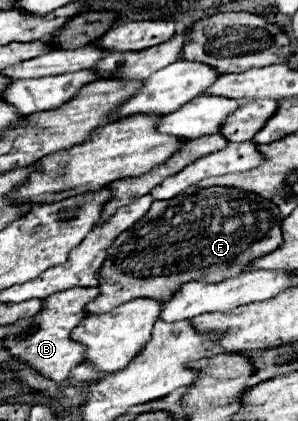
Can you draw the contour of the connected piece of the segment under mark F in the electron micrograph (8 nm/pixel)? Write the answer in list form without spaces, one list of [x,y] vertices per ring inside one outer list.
[[[232,187],[194,189],[166,201],[154,201],[148,215],[132,229],[120,233],[108,249],[106,261],[98,271],[100,295],[84,311],[88,315],[108,313],[140,297],[164,301],[170,299],[180,283],[220,283],[236,277],[254,259],[272,253],[282,243],[280,221],[282,215],[274,203]]]

